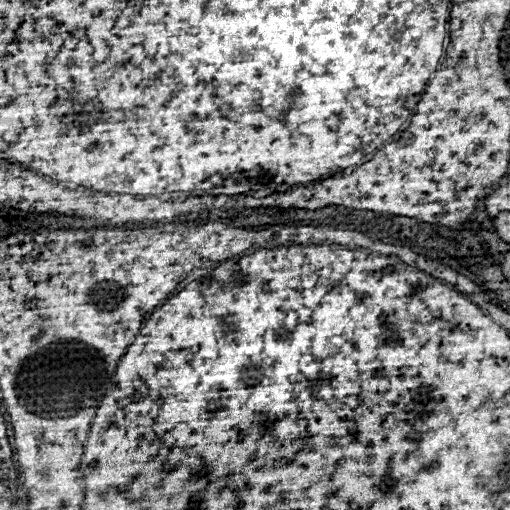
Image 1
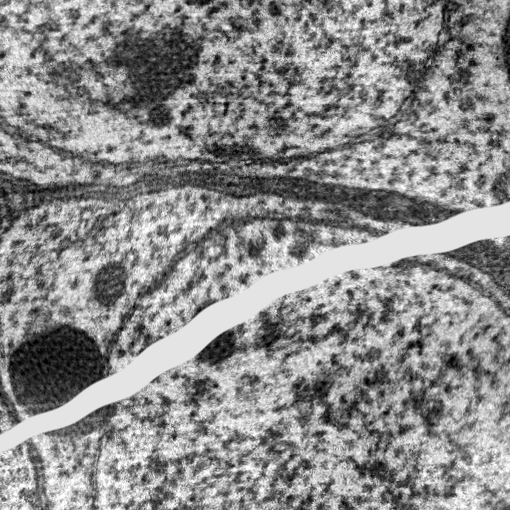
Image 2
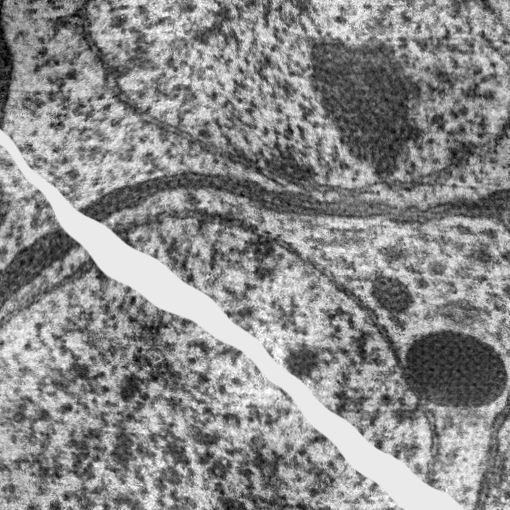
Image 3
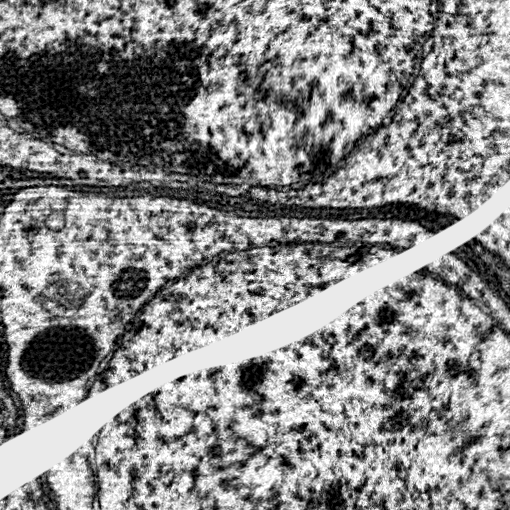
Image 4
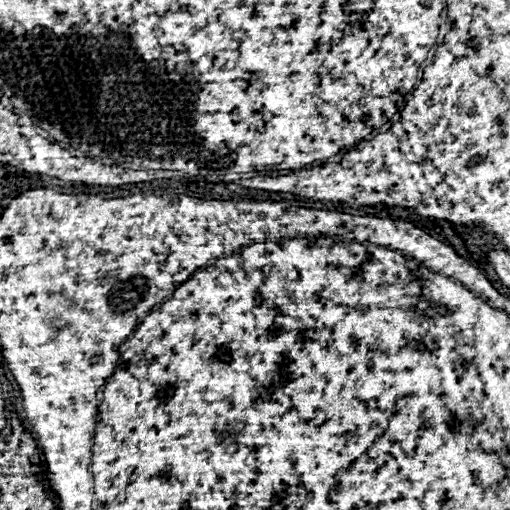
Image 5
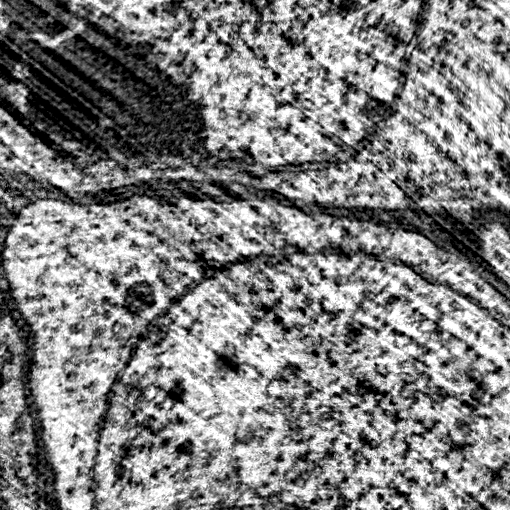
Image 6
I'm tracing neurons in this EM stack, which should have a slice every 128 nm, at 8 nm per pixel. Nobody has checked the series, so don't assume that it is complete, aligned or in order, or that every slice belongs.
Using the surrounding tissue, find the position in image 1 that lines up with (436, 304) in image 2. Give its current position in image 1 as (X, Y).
(422, 305)

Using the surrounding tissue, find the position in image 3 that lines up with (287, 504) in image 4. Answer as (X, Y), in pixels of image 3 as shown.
(230, 509)

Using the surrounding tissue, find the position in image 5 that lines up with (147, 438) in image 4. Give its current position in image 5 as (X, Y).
(141, 425)

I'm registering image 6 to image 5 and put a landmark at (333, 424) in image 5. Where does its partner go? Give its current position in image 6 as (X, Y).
(357, 418)

